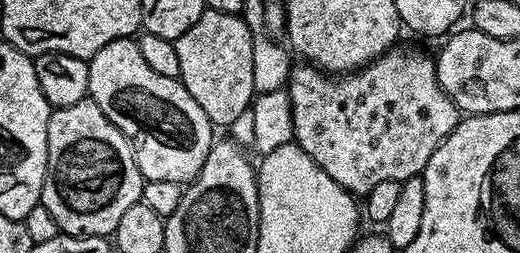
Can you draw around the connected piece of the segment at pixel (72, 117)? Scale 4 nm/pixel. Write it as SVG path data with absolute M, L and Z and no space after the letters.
M91 99L75 103L71 107L53 109L47 123L47 151L49 168L45 170L45 182L41 188L40 204L44 205L51 219L55 219L58 230L67 237L103 237L116 234L119 219L127 207L141 200L143 178L133 158L133 142L123 135L99 111Z

